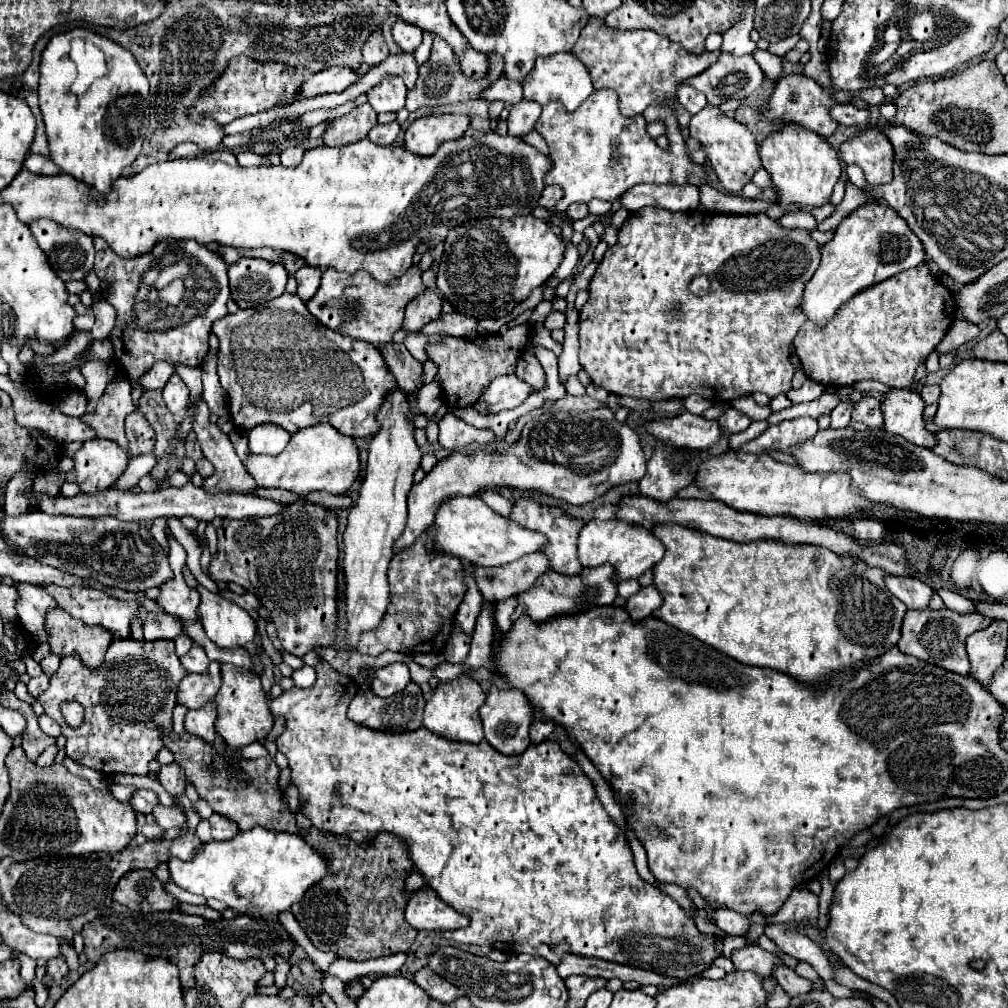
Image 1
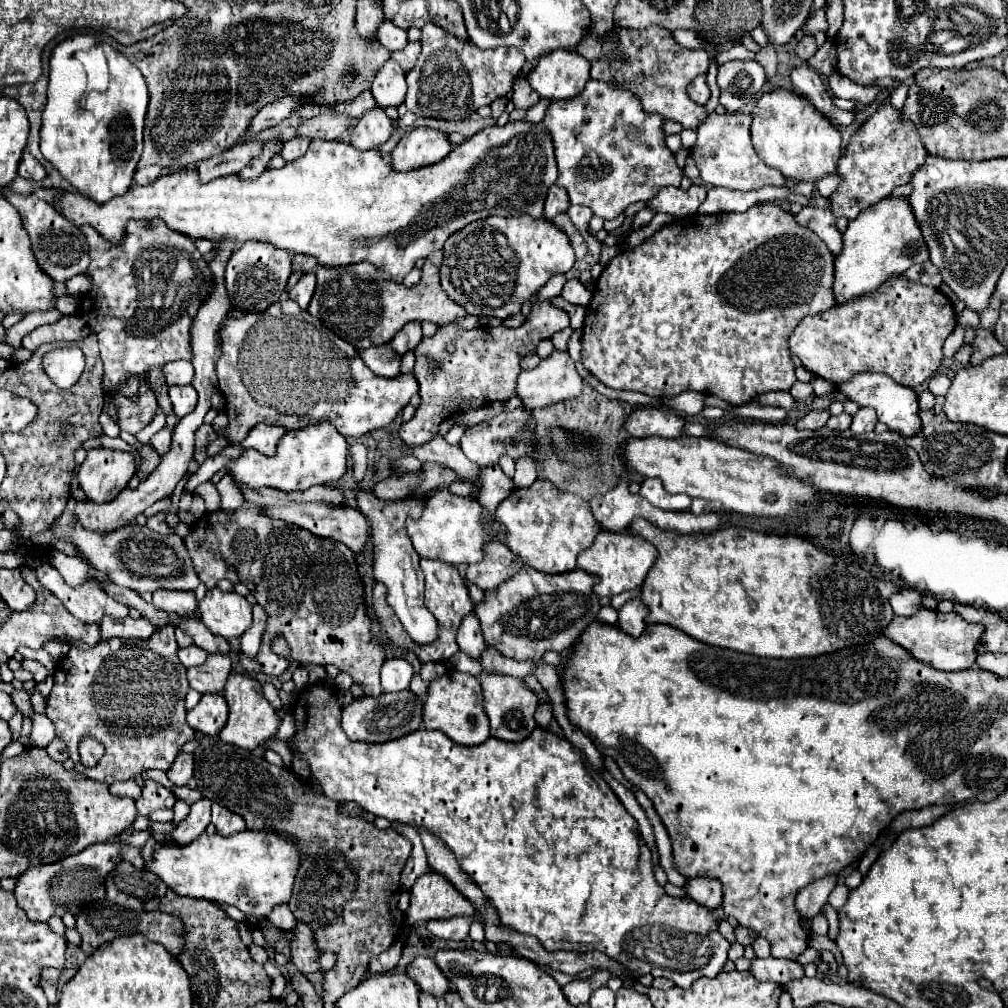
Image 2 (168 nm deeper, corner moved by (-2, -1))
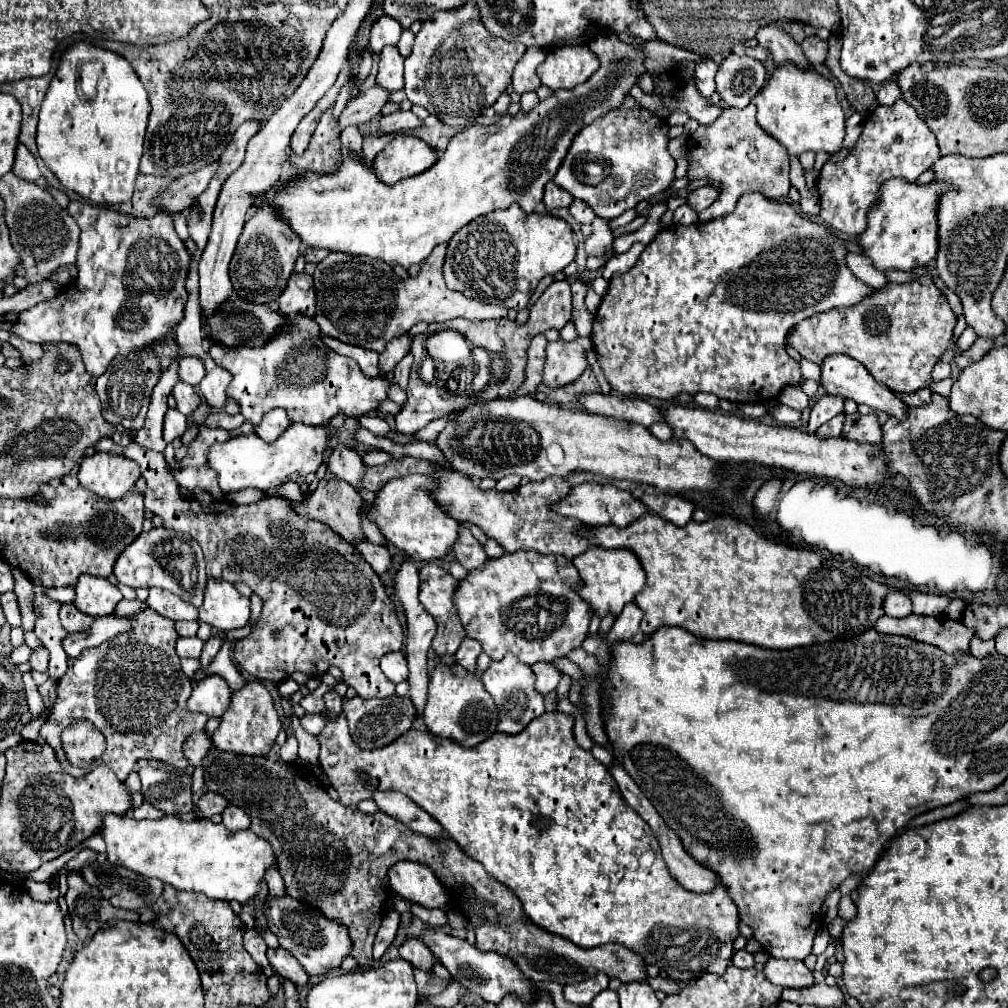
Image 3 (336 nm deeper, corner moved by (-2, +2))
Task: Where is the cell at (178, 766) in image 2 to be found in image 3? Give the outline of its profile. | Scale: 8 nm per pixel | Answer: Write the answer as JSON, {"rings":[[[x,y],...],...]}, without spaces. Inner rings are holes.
{"rings":[[[200,730],[198,734],[192,734],[192,736],[184,742],[184,746],[182,746],[186,760],[188,760],[188,764],[192,764],[192,766],[198,766],[198,764],[202,762],[202,758],[206,756],[206,750],[208,750],[208,748],[210,748],[210,738],[206,736],[204,730]]]}

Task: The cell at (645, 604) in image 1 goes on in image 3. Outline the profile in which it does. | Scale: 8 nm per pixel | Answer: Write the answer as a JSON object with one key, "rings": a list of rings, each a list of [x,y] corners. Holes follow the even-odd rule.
{"rings":[[[634,602],[626,604],[624,610],[618,614],[614,626],[608,632],[608,644],[618,642],[618,640],[628,640],[628,642],[640,644],[646,638],[644,632],[640,630],[642,616],[644,616],[644,612],[638,606],[634,606]]]}

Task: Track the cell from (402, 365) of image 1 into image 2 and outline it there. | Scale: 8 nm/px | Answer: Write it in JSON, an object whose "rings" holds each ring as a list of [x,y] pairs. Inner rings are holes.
{"rings":[[[376,345],[368,349],[358,351],[362,361],[366,363],[368,369],[372,369],[378,377],[396,377],[400,375],[400,357],[392,351],[392,347],[386,345]]]}

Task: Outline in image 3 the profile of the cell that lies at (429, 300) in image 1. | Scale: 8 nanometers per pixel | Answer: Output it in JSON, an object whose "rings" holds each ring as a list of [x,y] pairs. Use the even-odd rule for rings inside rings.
{"rings":[[[402,334],[402,338],[392,338],[392,342],[386,344],[386,350],[380,354],[380,370],[382,370],[382,376],[386,372],[394,370],[394,366],[410,352],[410,344],[412,344],[410,334]]]}

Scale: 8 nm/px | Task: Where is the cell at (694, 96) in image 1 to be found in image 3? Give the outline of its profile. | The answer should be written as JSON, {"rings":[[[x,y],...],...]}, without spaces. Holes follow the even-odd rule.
{"rings":[[[706,58],[704,62],[696,64],[696,72],[694,72],[694,82],[698,86],[698,92],[704,96],[704,98],[710,98],[716,90],[716,82],[714,82],[714,76],[716,76],[716,70],[718,70],[718,64],[710,58]]]}

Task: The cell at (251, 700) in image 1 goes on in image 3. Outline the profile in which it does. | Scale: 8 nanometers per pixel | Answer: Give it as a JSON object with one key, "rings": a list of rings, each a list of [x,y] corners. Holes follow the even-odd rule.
{"rings":[[[248,682],[240,690],[232,694],[232,706],[222,716],[218,730],[212,736],[212,742],[226,752],[250,754],[250,756],[266,756],[282,728],[278,710],[274,706],[272,694],[262,682]]]}

